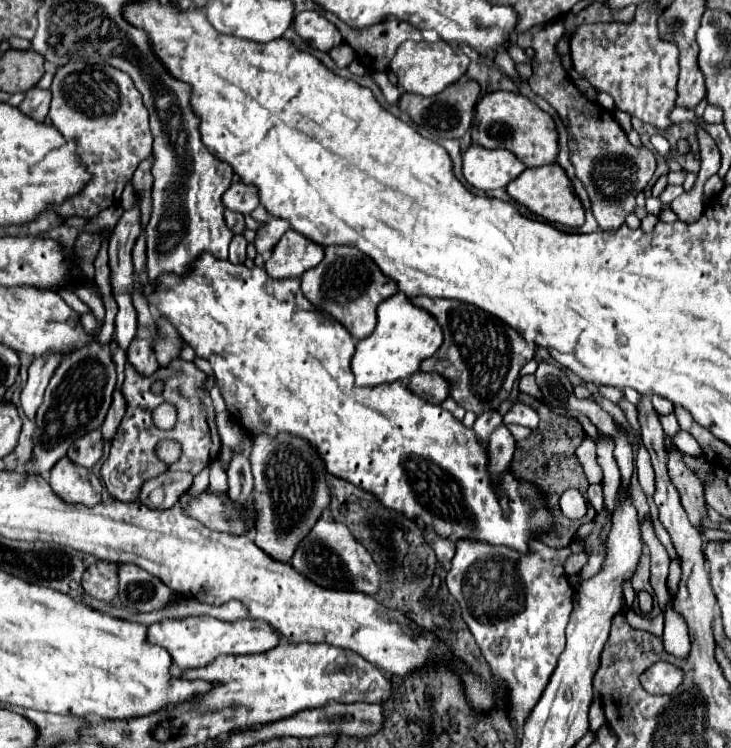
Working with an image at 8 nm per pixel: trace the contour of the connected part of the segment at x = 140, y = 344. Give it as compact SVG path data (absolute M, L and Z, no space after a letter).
M139 337L127 349L127 361L143 377L149 377L159 369L159 365L155 365L155 353L151 353L151 349L147 349L147 341Z

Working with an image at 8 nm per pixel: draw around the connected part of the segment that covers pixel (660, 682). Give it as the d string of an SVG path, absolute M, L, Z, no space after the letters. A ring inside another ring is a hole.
M657 661L641 675L641 685L651 695L673 693L683 683L683 671L667 661Z

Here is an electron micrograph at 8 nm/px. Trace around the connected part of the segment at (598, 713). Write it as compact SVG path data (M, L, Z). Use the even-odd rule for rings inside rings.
M595 695L595 701L591 703L591 711L589 711L589 731L595 731L604 724L606 724L606 719L605 715L603 715L601 697Z

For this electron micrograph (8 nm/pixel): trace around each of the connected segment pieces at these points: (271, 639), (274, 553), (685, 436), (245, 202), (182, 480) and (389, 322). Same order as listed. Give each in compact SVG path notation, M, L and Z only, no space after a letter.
M209 615L199 617L177 617L177 619L163 619L159 623L149 625L147 641L153 645L161 645L169 651L171 661L179 669L195 669L201 665L211 663L219 655L245 655L245 653L265 653L279 645L281 637L275 629L269 629L263 621L235 621L225 623Z
M279 433L275 437L257 435L249 451L249 461L255 477L253 541L269 557L287 563L293 557L297 543L313 529L321 513L331 503L331 489L325 479L325 463L315 445L293 433Z
M677 431L677 435L673 437L675 439L675 445L687 455L689 451L699 451L701 447L699 447L699 443L687 433L687 431Z
M233 183L225 193L223 193L223 205L231 211L237 213L251 213L257 205L259 205L259 197L257 197L257 189L253 185L245 185L245 183Z
M173 471L173 473L161 473L159 477L151 479L145 483L141 489L139 501L151 509L161 509L161 507L173 507L179 501L179 495L191 487L193 475L183 473L183 471Z
M395 293L393 297L385 299L377 309L377 327L375 331L357 341L355 355L351 359L351 371L355 375L357 385L381 385L381 383L393 383L393 381L407 381L415 371L419 371L419 365L423 359L433 357L437 349L443 343L443 333L435 319L415 305L403 295Z

